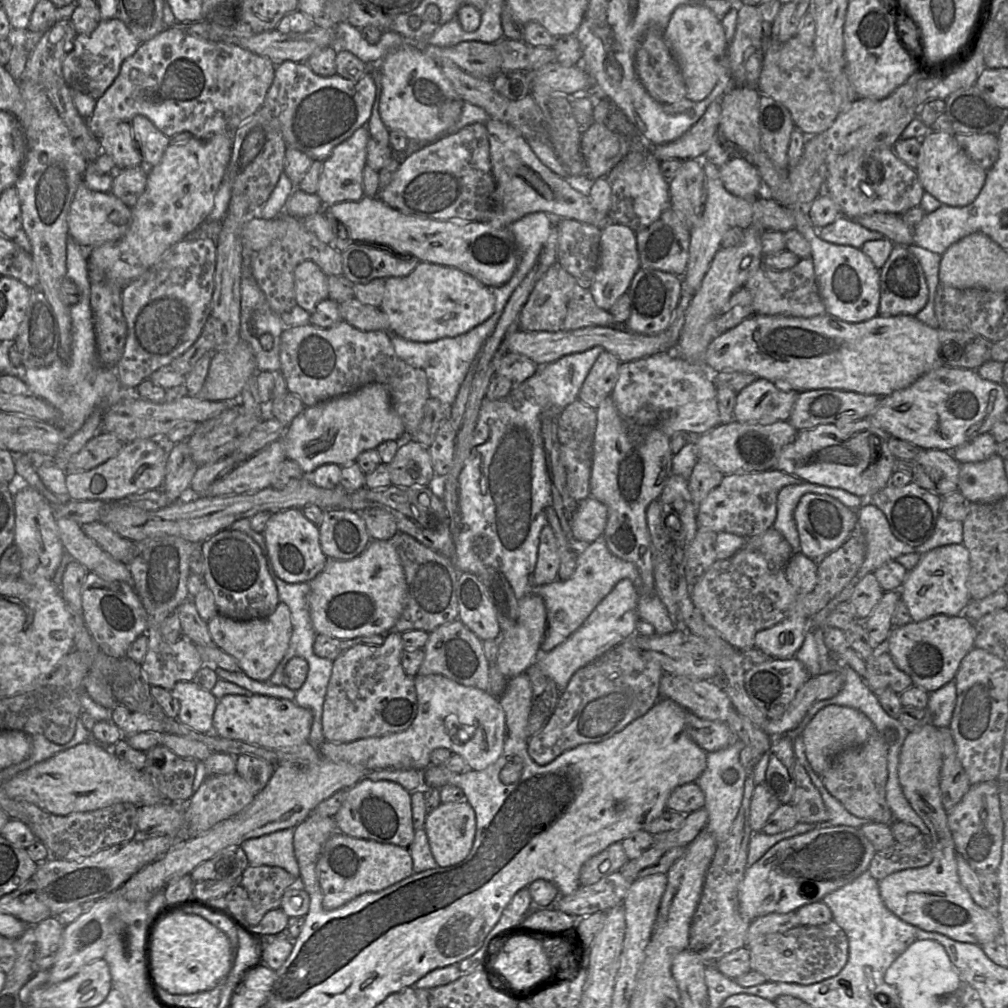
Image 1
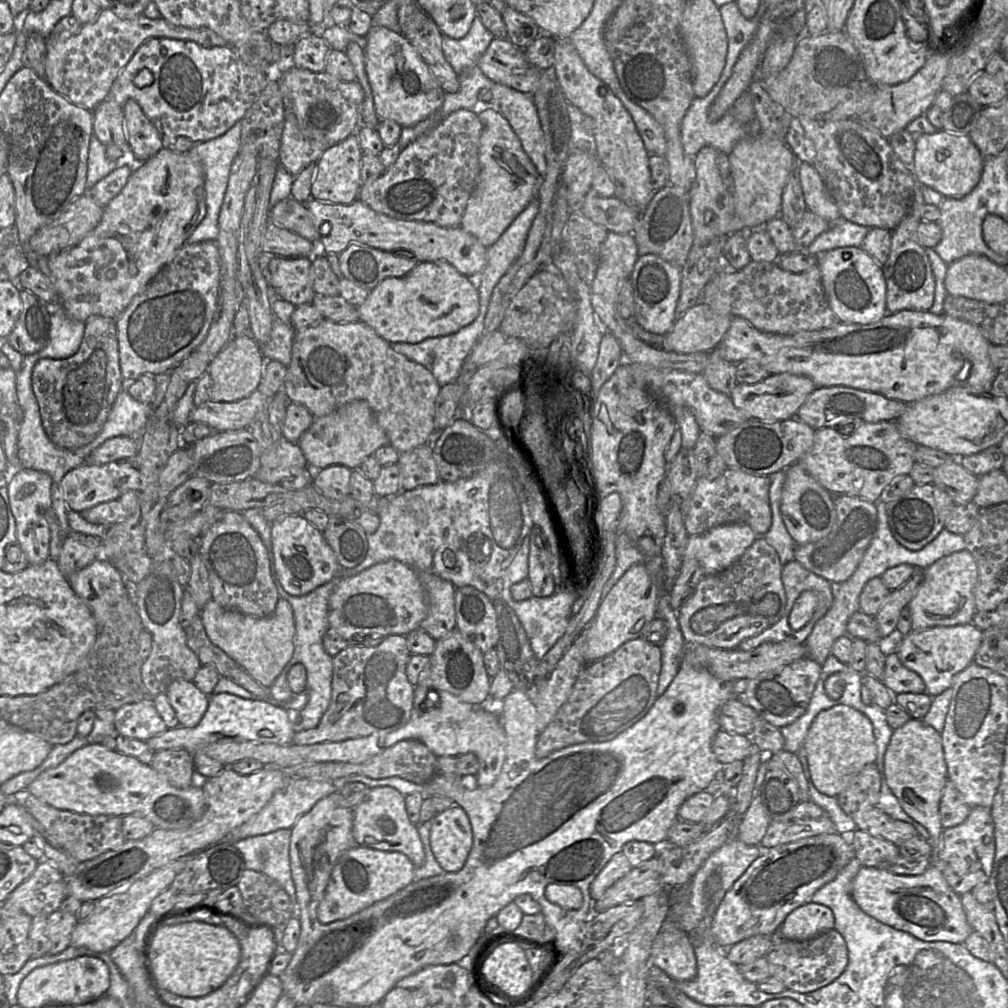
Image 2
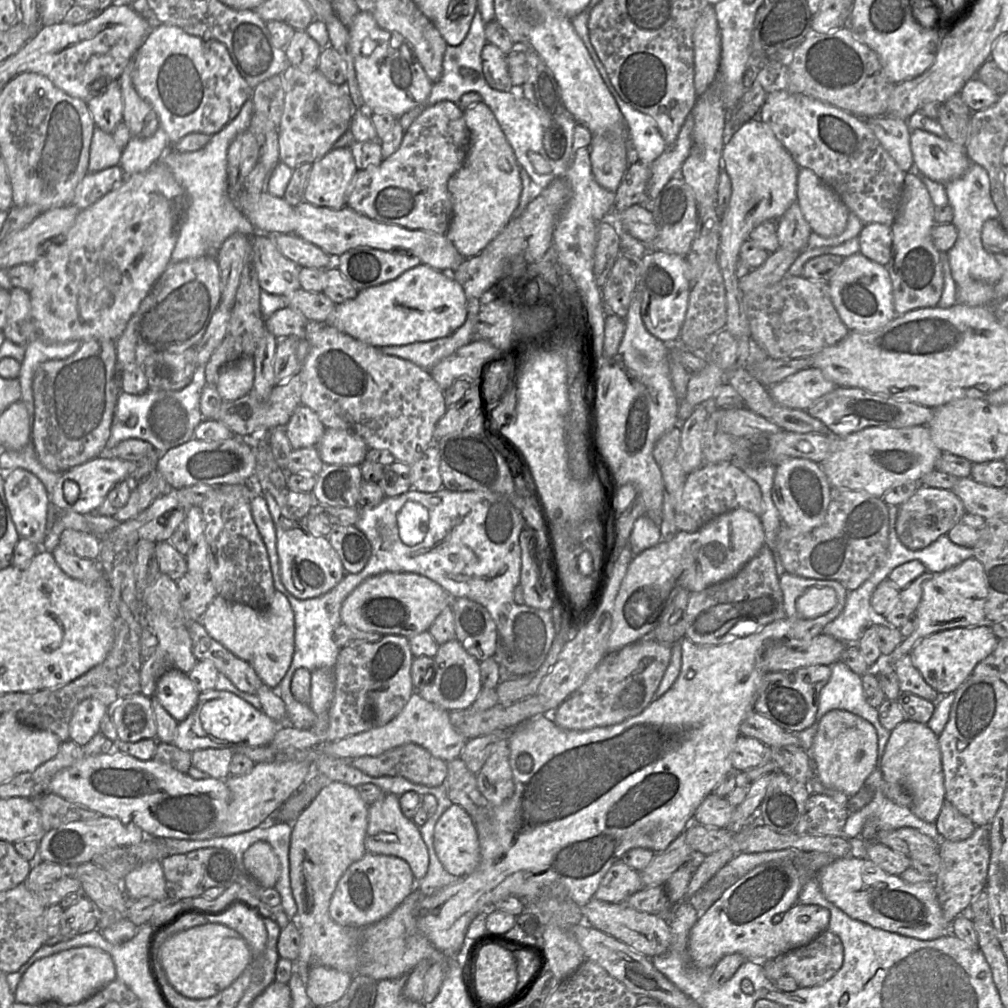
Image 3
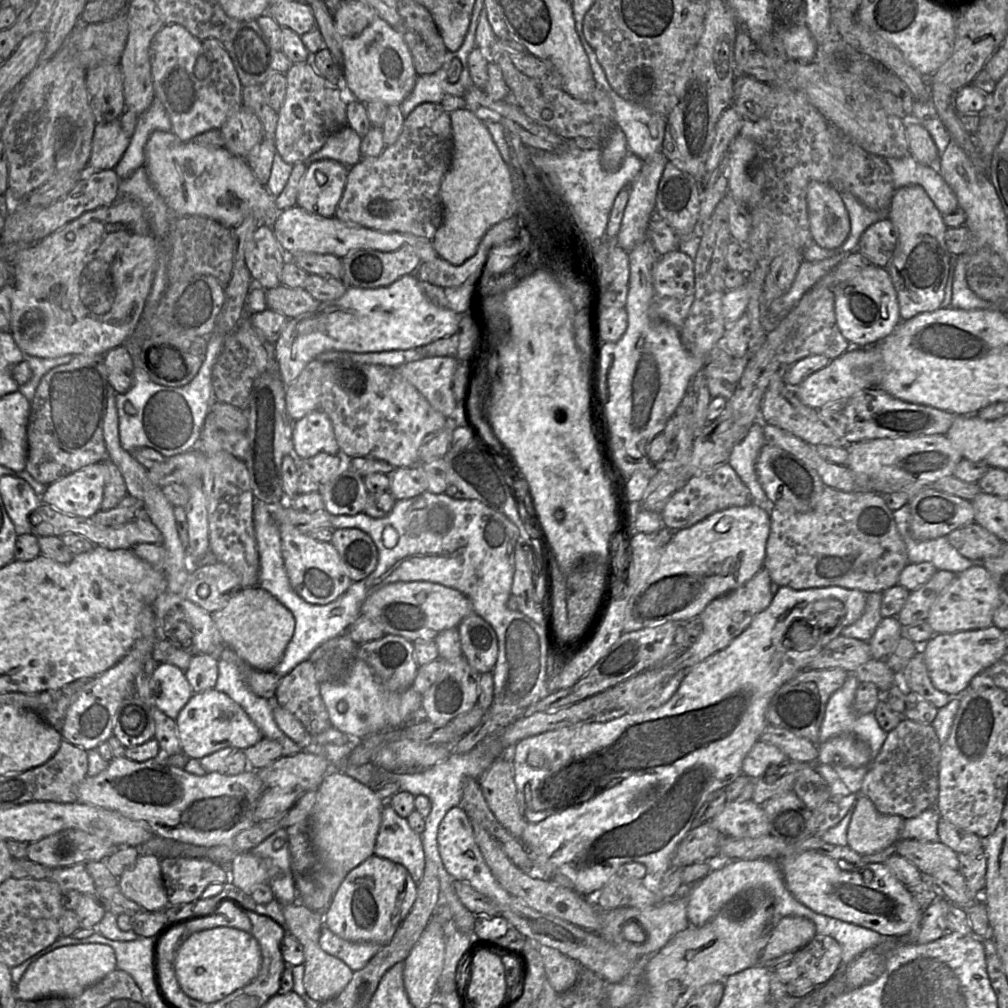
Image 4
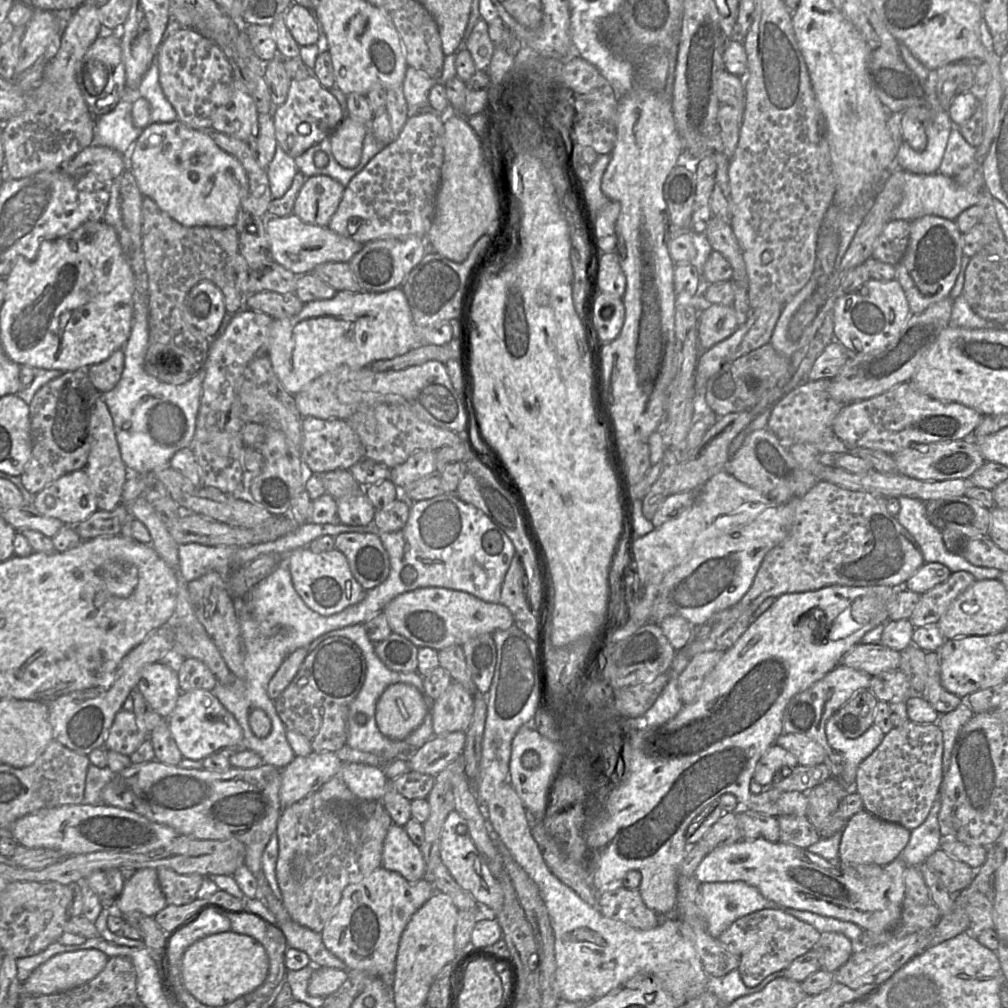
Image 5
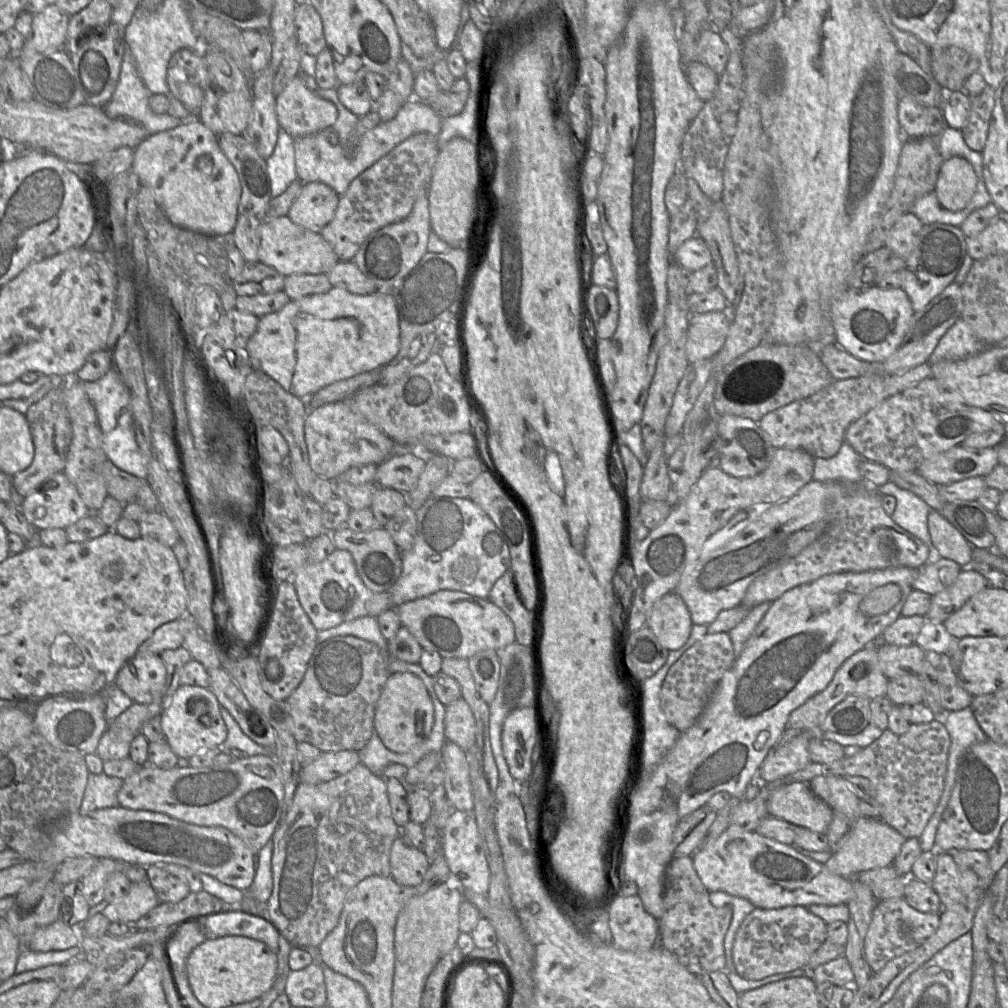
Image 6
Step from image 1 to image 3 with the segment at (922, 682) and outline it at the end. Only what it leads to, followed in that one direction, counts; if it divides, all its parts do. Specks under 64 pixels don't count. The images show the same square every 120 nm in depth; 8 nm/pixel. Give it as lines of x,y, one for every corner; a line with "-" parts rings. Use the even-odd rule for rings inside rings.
990,623
972,627
958,627
931,634
920,640
910,653
913,665
928,685
939,694
955,693
973,673
976,665
995,649
998,638

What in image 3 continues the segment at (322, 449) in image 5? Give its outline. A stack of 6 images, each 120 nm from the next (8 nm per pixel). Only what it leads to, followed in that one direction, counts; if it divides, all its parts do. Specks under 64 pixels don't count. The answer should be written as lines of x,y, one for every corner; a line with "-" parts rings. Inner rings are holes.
300,405
290,417
285,430
290,446
296,450
316,447
326,427
312,409

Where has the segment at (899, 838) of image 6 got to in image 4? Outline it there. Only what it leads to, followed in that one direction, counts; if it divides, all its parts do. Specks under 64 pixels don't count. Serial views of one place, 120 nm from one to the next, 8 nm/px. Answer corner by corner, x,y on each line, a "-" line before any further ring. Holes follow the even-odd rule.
860,795
847,830
847,845
860,855
882,851
899,840
905,819
879,812
874,803

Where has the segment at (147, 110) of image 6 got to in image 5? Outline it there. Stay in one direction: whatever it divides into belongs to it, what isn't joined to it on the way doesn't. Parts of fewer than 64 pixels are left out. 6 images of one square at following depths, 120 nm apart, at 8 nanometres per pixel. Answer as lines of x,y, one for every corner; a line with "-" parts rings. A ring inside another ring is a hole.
126,90
125,96
118,102
112,111
99,117
95,117
94,145
112,148
121,154
127,154
131,150
133,144
143,130
136,128
132,120
132,103
135,96
136,94
129,94

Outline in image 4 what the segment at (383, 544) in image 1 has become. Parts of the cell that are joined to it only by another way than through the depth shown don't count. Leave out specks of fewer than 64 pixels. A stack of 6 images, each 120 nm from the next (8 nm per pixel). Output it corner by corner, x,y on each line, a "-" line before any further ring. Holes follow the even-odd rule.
427,581
394,582
369,595
361,606
361,615
376,622
385,634
402,636
411,642
434,641
443,630
458,627
469,614
475,613
471,601
460,591

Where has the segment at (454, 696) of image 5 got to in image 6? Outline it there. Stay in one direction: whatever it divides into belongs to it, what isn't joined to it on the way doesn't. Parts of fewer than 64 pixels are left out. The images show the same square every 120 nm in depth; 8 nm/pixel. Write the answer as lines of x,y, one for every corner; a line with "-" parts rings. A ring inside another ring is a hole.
462,697
445,707
444,736
463,750
475,742
475,718

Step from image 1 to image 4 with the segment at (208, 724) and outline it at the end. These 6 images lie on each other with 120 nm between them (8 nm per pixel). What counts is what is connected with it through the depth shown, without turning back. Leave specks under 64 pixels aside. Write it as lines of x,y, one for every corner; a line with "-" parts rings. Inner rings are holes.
158,663
150,679
152,705
176,720
194,692
184,671
168,663

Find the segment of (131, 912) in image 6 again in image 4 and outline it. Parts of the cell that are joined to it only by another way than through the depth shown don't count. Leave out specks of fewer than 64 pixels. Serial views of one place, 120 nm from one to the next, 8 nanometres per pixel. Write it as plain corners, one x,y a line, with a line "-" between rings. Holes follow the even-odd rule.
139,855
135,863
118,878
122,894
148,912
164,910
169,905
161,873
161,859
155,855

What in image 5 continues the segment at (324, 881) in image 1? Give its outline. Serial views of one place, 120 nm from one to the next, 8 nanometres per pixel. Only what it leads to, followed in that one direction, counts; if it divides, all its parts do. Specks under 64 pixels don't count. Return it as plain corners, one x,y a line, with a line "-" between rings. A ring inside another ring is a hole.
381,866
360,882
345,887
336,912
321,933
323,943
350,970
368,971
393,988
401,935
414,913
435,892
440,891
426,879
410,883

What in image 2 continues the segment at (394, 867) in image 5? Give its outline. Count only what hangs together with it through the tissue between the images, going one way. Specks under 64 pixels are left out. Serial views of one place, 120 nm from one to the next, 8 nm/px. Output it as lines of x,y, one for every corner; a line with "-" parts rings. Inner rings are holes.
393,787
369,788
366,796
353,808
352,835
357,845
405,854
415,868
425,863
424,846
418,834
417,825
408,818
405,795

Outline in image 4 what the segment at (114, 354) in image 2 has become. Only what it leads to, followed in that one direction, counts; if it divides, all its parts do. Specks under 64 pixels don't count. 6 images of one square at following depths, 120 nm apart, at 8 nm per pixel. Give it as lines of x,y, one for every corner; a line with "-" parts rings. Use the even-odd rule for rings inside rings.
76,355
69,363
51,369
42,377
31,401
27,426
28,457
25,470
36,481
49,486
87,465
108,459
103,424
110,389
104,355

